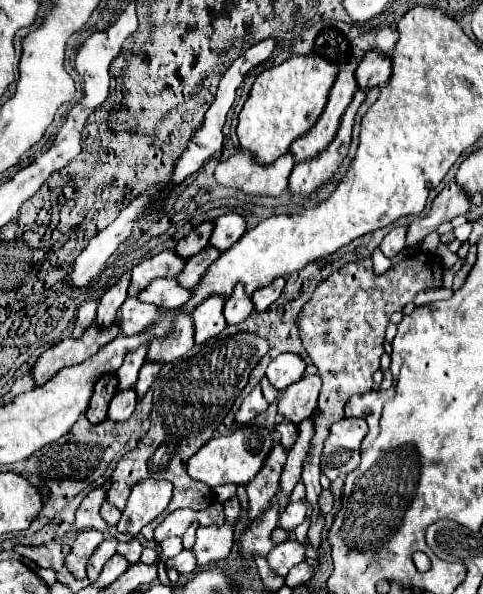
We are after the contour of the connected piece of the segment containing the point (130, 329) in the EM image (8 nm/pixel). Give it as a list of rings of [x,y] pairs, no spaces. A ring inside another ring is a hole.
[[[126,298],[120,308],[120,320],[116,322],[116,326],[126,336],[140,334],[150,322],[154,322],[154,318],[158,318],[158,314],[162,314],[162,308],[144,304],[138,298]]]

